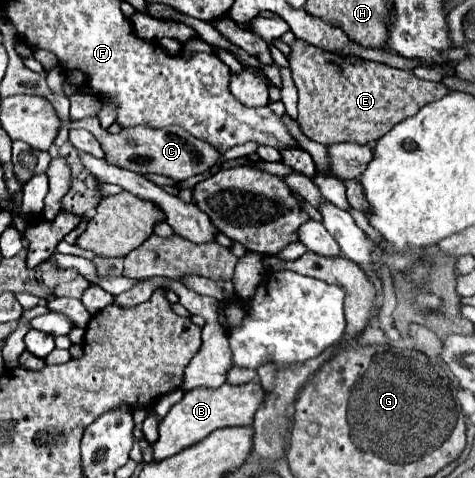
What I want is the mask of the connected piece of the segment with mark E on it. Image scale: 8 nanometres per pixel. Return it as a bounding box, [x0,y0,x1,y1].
[287,40,449,146]

